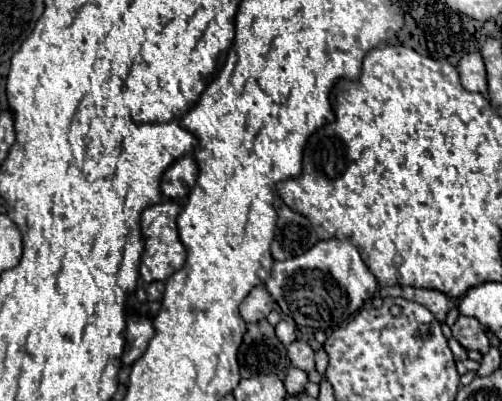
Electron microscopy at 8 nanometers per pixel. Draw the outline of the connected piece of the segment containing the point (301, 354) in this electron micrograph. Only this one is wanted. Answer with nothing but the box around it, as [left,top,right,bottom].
[287,339,315,371]

